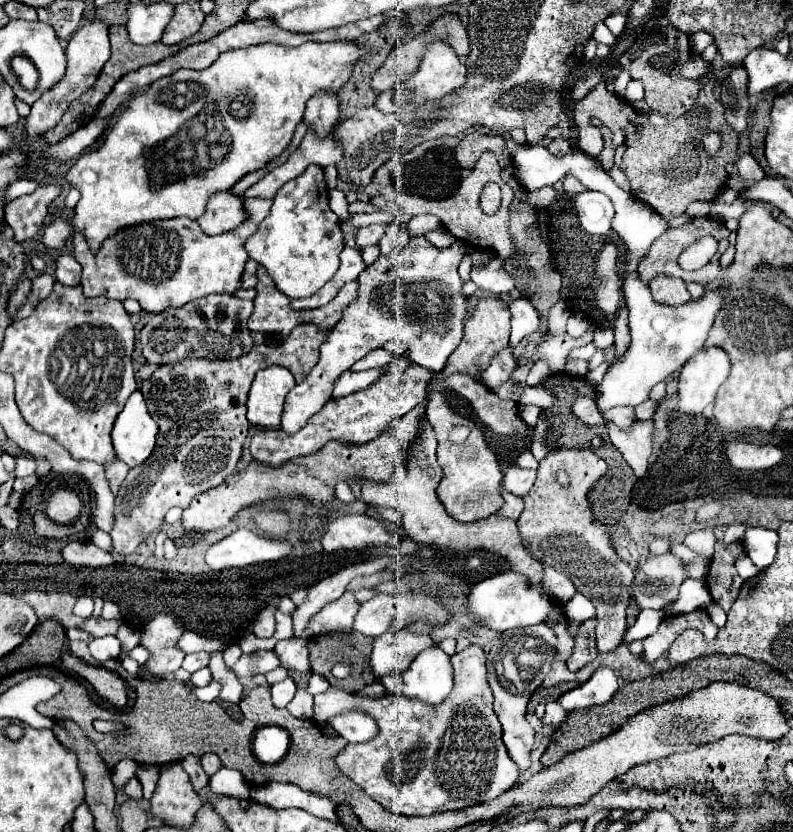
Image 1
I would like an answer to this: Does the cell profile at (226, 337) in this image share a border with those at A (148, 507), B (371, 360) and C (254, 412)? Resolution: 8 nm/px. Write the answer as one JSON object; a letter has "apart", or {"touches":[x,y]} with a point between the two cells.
{"A":{"touches":[206,358]},"B":"apart","C":"apart"}

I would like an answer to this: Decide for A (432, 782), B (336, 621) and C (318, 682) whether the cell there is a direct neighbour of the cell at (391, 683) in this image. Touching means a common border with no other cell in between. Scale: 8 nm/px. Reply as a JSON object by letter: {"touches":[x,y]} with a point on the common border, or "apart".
{"A":{"touches":[425,701]},"B":"apart","C":"apart"}

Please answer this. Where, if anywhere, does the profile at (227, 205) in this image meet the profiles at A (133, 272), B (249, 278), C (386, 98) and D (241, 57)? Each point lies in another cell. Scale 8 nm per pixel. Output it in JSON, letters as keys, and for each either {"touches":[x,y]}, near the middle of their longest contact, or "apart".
{"A":{"touches":[215,234]},"B":"apart","C":"apart","D":{"touches":[208,200]}}

